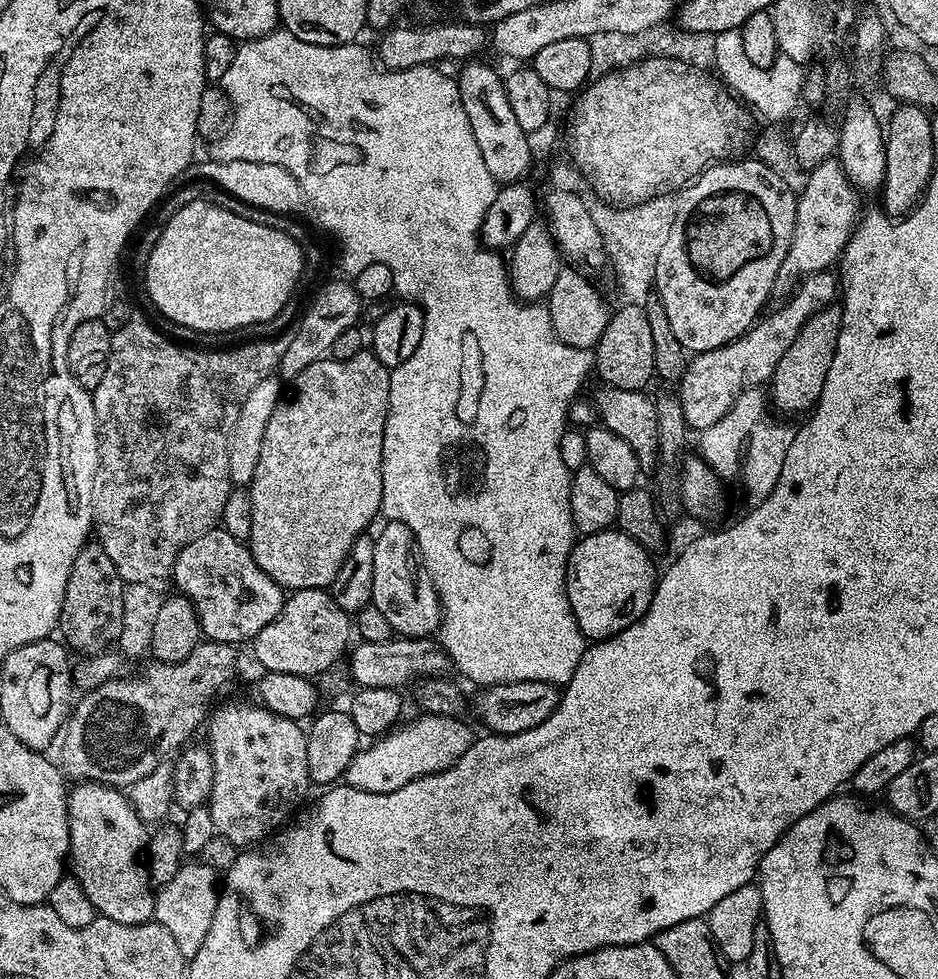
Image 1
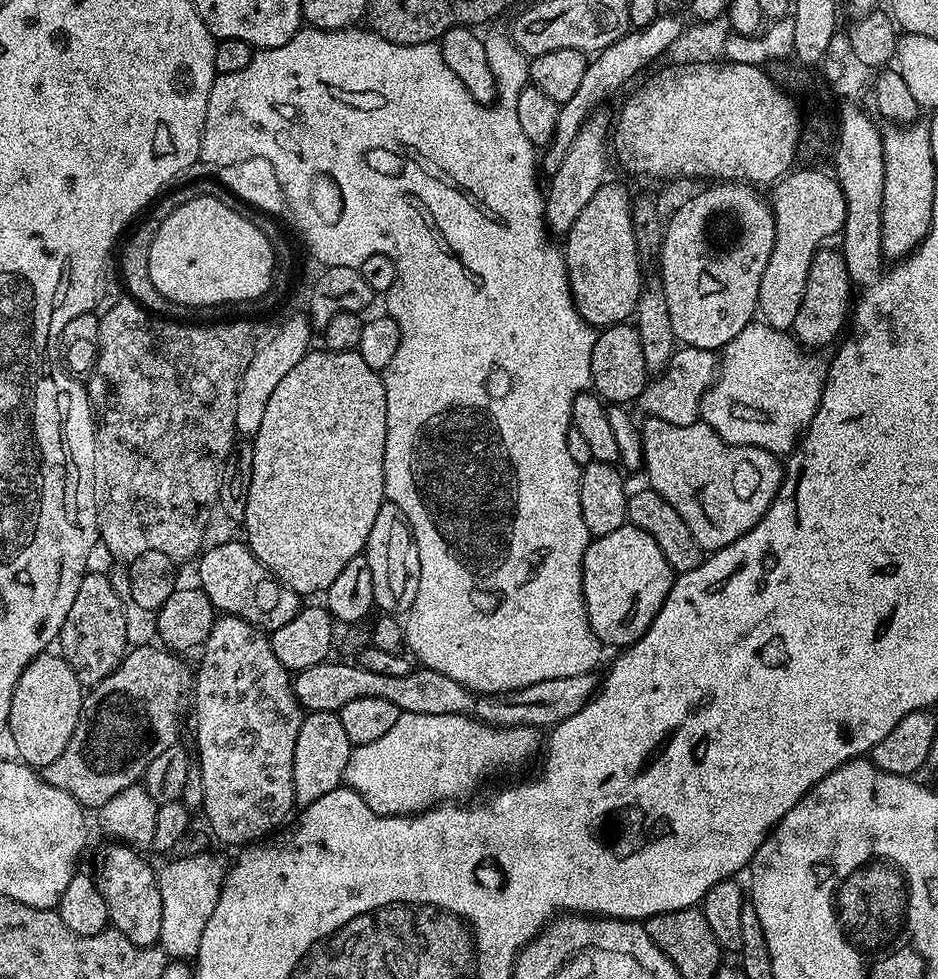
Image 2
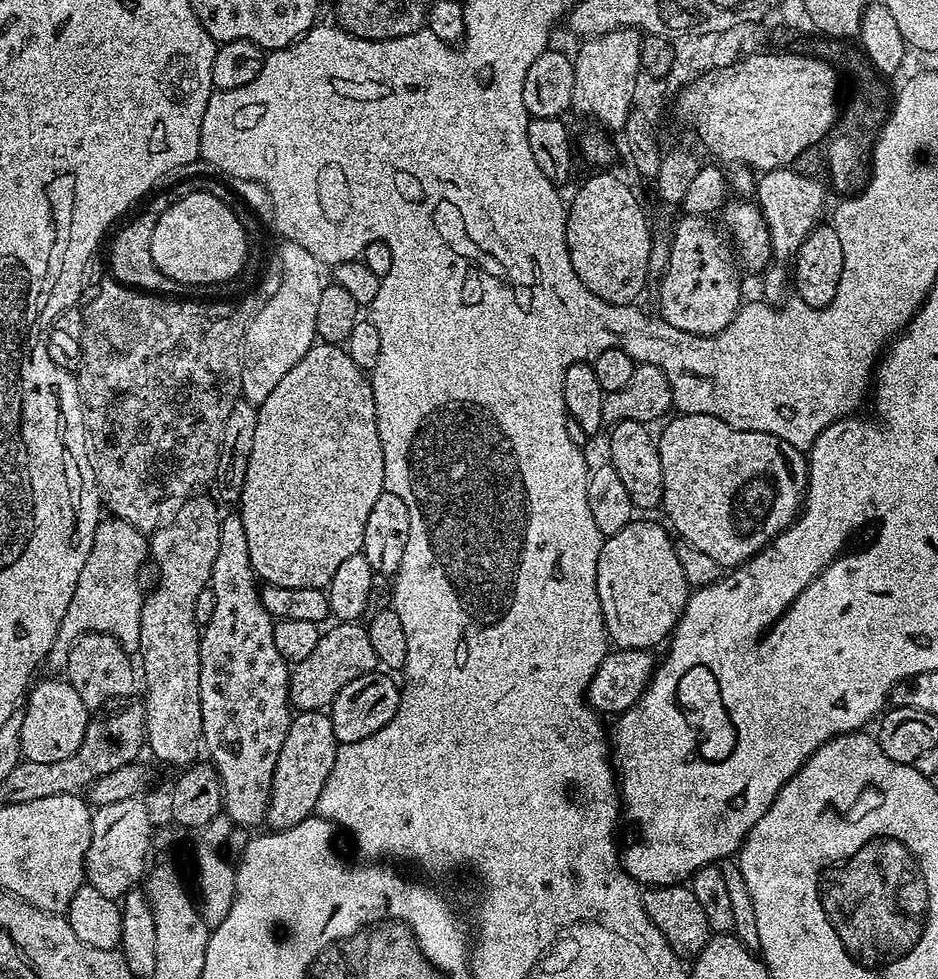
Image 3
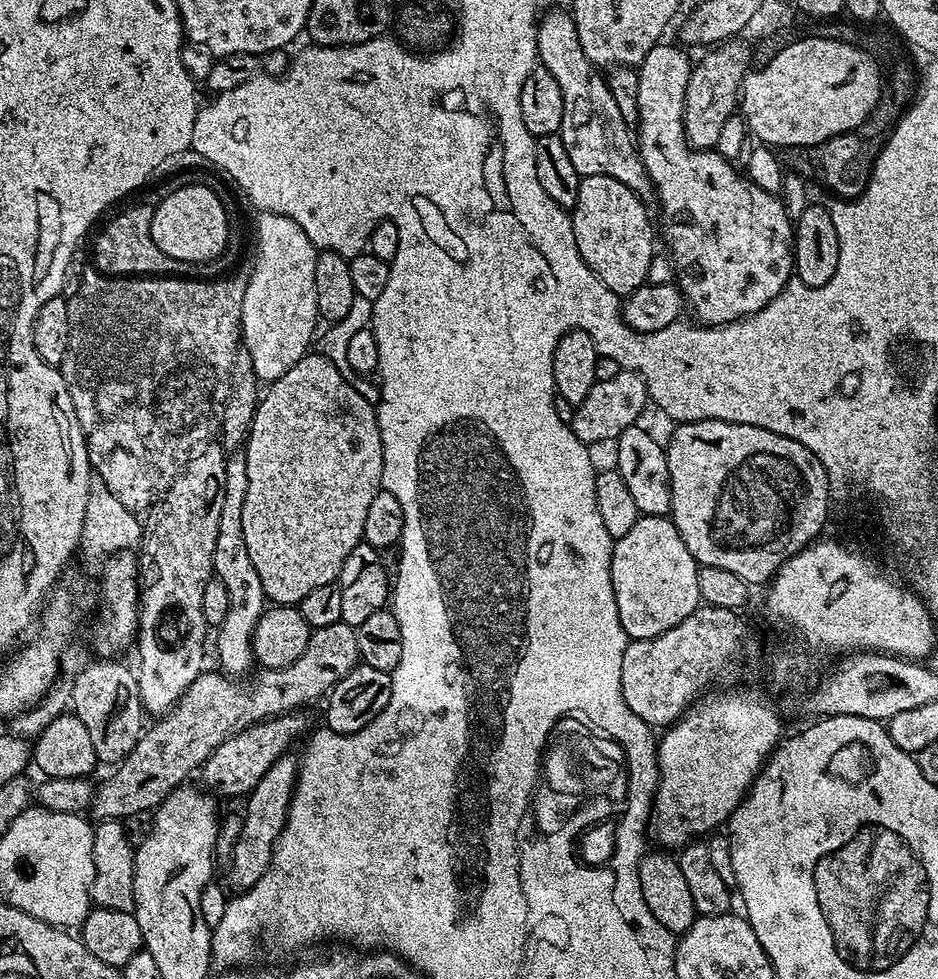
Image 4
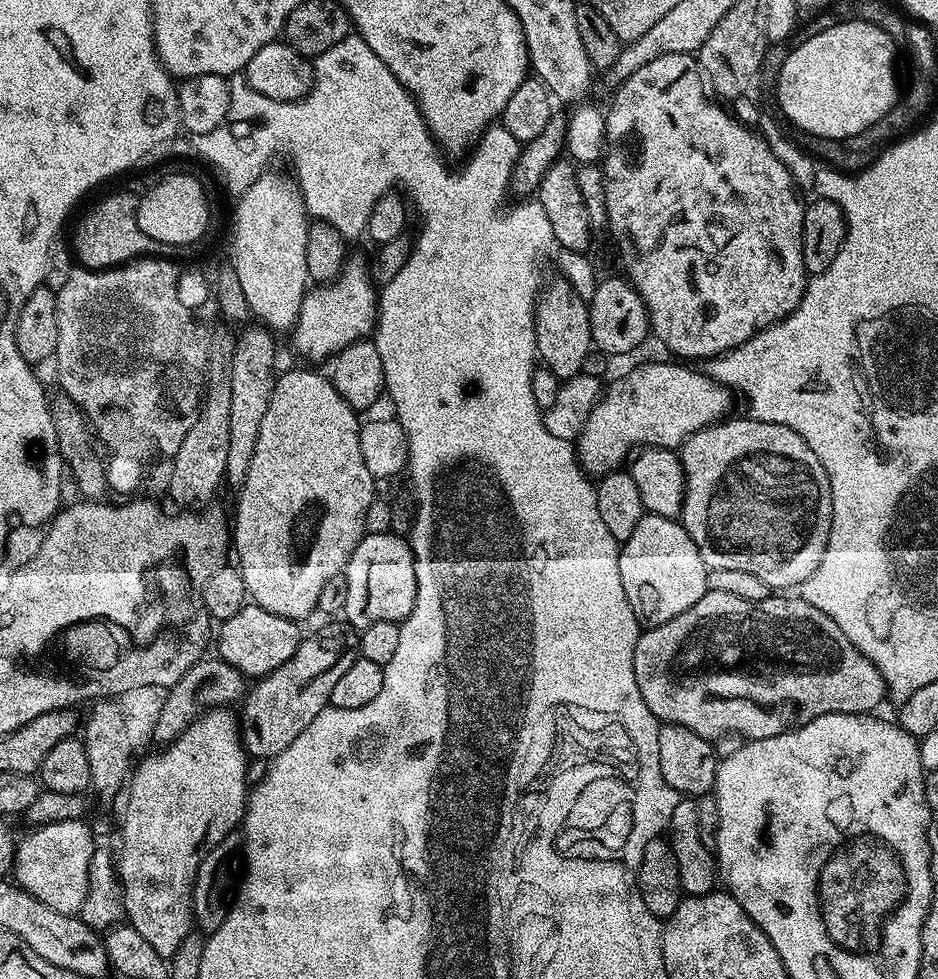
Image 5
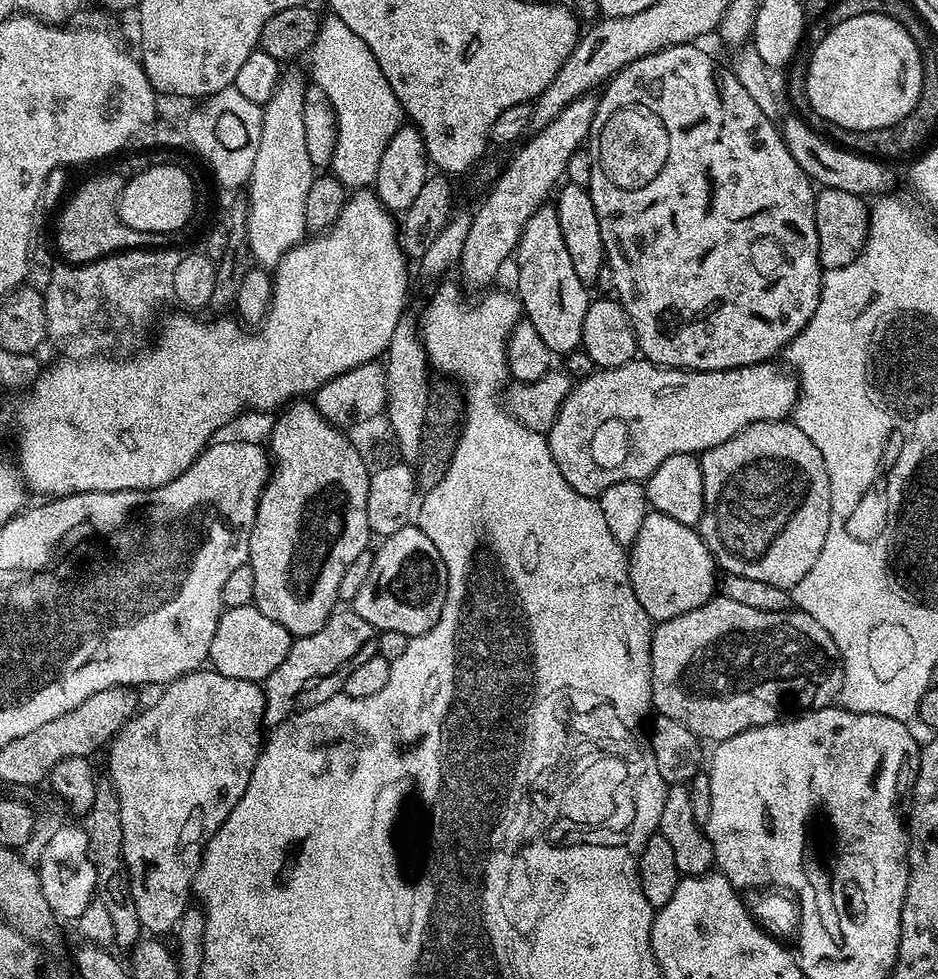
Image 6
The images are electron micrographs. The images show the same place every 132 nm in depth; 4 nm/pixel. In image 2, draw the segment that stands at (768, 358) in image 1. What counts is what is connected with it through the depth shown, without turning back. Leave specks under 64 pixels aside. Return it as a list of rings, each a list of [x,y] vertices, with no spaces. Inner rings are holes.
[[[677,347],[666,371],[649,379],[638,401],[638,407],[653,420],[674,426],[690,426],[700,420],[700,403],[713,382],[718,379],[718,356],[707,348]]]

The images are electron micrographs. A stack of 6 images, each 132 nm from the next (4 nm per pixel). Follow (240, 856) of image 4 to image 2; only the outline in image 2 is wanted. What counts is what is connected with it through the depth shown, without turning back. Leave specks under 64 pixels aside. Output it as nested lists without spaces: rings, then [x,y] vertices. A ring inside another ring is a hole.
[[[310,712],[305,715],[298,730],[298,742],[294,742],[294,790],[296,804],[303,806],[318,802],[322,794],[344,784],[346,762],[350,762],[353,745],[346,738],[339,715],[335,712]]]

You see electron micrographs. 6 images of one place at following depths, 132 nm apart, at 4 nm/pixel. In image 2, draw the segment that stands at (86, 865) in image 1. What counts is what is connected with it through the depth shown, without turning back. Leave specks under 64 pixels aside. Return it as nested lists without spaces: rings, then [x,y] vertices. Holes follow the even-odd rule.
[[[119,842],[111,845],[100,860],[100,876],[95,882],[100,887],[102,898],[106,898],[106,910],[111,927],[117,928],[134,946],[150,948],[160,944],[162,934],[162,896],[159,893],[157,869],[151,868],[135,847]]]

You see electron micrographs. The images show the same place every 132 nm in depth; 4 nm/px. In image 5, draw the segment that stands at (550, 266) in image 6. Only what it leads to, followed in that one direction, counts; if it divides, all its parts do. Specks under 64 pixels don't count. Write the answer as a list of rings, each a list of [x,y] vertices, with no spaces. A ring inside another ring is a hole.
[[[559,279],[543,289],[536,302],[536,350],[539,359],[544,359],[541,360],[543,367],[563,382],[582,372],[582,362],[594,345],[585,297],[577,296],[567,279]]]

